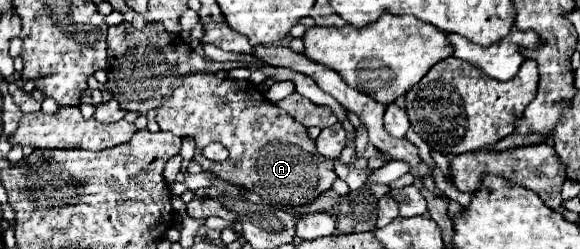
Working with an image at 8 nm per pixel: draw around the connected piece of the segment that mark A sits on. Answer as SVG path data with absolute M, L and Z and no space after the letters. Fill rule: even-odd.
M196 73L182 81L180 87L172 91L172 95L160 105L156 111L156 121L160 125L160 131L170 131L178 137L192 137L196 143L196 163L202 165L202 169L216 173L220 179L236 183L248 191L254 191L262 199L268 199L276 205L304 205L328 191L336 179L336 175L330 175L332 163L322 157L316 151L314 141L308 137L306 127L296 123L286 111L280 111L274 103L270 103L254 83L250 81L236 81L236 79L218 79L210 73ZM218 141L228 151L230 157L222 163L214 163L204 159L202 149L210 143ZM266 147L266 155L260 155L260 151Z

